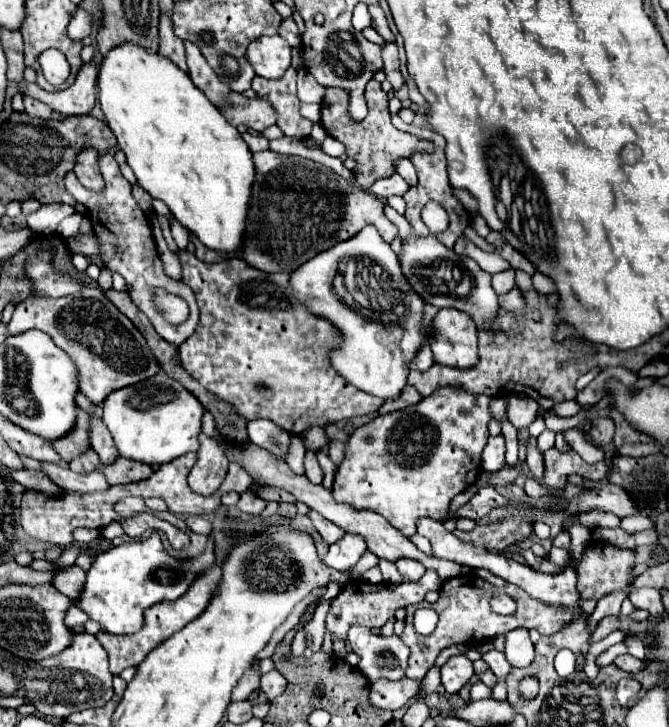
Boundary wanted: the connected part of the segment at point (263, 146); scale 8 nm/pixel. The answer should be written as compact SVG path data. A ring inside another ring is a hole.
M242 134L244 136L244 140L248 142L248 146L250 146L250 150L252 152L260 152L260 150L268 150L268 140L262 136L262 134Z

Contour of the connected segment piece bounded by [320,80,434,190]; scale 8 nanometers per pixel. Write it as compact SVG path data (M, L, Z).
M370 80L366 86L366 100L368 100L368 116L366 120L362 120L360 124L356 124L354 120L348 118L348 102L346 102L346 90L342 88L328 88L326 96L322 100L322 118L320 124L322 128L336 138L338 142L342 142L346 146L346 154L358 162L354 168L356 174L356 184L364 190L368 190L376 180L380 178L388 178L392 174L396 174L396 162L400 158L410 158L414 152L424 152L430 154L434 152L432 142L424 142L412 134L400 132L398 128L392 126L390 122L390 112L388 112L388 96L382 90L380 82Z

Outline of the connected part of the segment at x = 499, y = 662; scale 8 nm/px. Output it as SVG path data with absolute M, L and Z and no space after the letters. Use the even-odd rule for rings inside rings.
M488 650L486 654L482 654L482 660L490 666L490 670L496 674L496 678L500 678L500 680L504 680L506 678L506 674L510 672L510 664L508 664L508 660L506 660L506 656L504 656L504 652L498 652L498 650Z

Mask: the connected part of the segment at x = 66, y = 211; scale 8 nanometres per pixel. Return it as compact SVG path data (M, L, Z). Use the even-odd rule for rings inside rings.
M50 204L50 206L40 206L38 212L26 216L28 228L32 228L40 236L48 236L56 232L56 226L60 224L62 218L72 216L74 206L70 204Z

